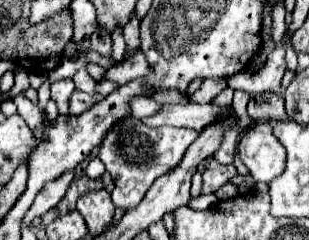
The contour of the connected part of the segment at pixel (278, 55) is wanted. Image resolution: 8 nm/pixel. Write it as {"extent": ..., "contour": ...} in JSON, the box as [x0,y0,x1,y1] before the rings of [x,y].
{"extent":[227,30,291,96],"contour":[[[291,30],[285,32],[283,40],[275,44],[275,50],[269,54],[267,58],[267,64],[261,72],[252,74],[248,69],[241,70],[237,74],[229,77],[227,84],[233,88],[233,90],[247,90],[251,96],[253,94],[259,94],[259,92],[281,92],[281,78],[283,78],[283,72],[285,72],[285,40],[291,38]]]}

